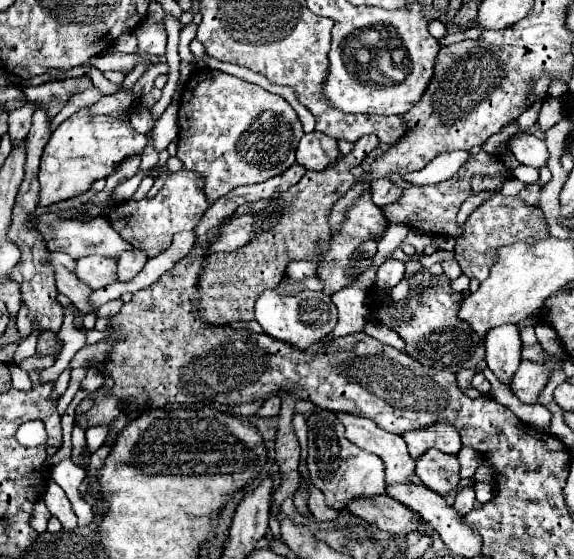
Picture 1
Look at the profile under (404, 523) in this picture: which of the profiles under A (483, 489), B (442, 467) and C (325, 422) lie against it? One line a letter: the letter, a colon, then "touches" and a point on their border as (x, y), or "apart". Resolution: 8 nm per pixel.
A: apart
B: apart
C: touches (362, 497)

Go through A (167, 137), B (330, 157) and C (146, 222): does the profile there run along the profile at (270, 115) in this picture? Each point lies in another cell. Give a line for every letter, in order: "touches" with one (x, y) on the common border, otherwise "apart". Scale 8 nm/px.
A: touches (178, 124)
B: touches (296, 147)
C: touches (203, 183)

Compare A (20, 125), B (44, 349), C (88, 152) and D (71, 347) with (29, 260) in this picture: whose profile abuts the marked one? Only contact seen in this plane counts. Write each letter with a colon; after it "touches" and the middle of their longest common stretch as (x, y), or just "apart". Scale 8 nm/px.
A: touches (30, 125)
B: touches (49, 330)
C: touches (39, 168)
D: touches (62, 319)

